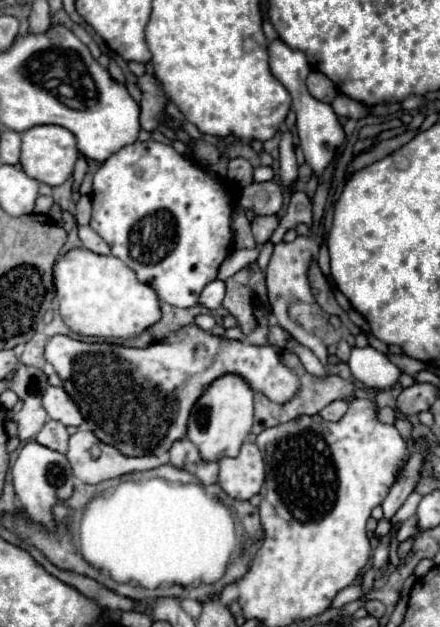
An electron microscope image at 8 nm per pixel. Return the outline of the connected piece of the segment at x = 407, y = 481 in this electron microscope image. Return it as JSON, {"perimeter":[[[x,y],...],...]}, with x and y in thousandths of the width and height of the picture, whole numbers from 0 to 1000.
{"perimeter":[[[939,726],[934,732],[930,732],[930,738],[925,738],[925,745],[920,745],[920,751],[916,751],[916,758],[902,764],[902,770],[889,777],[889,783],[884,783],[884,789],[875,793],[875,799],[870,799],[870,805],[866,805],[866,812],[870,812],[870,828],[875,831],[889,831],[889,825],[898,821],[898,815],[920,802],[920,796],[939,786],[939,780],[943,780],[943,764],[948,764],[948,758],[952,758],[952,751],[957,751],[957,726]]]}

